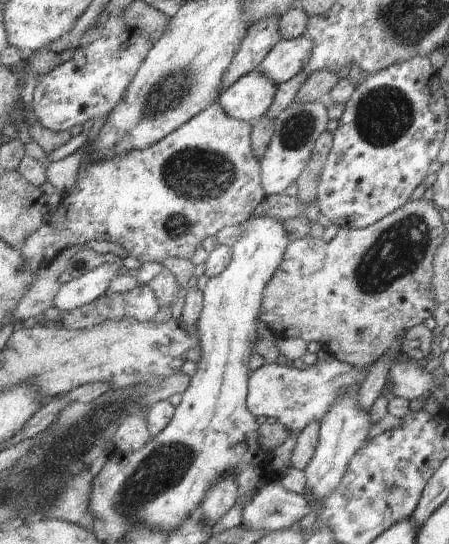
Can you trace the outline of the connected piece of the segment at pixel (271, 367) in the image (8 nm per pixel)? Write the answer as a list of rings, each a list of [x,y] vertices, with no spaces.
[[[336,357],[327,360],[318,359],[317,363],[302,366],[298,363],[269,363],[251,371],[249,378],[249,397],[247,406],[255,416],[273,416],[291,432],[289,439],[272,451],[272,467],[280,474],[285,473],[291,465],[291,457],[297,440],[305,428],[314,422],[321,422],[329,409],[342,397],[347,396],[349,389],[358,389],[369,376],[372,366],[357,367]]]

